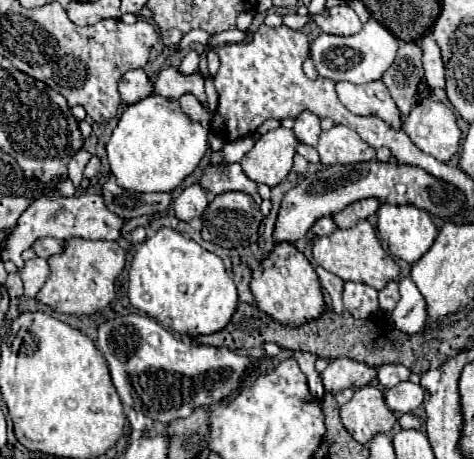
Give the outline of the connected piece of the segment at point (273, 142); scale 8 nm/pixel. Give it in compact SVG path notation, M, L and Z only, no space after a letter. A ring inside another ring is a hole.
M279 127L265 133L243 157L243 173L255 183L265 183L269 187L279 185L291 171L295 143L293 129Z

